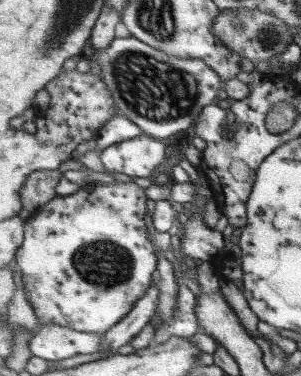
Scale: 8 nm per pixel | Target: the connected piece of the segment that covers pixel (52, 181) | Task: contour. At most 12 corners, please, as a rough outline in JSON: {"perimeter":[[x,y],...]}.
{"perimeter":[[34,171],[22,187],[22,207],[34,212],[56,197],[65,173]]}

